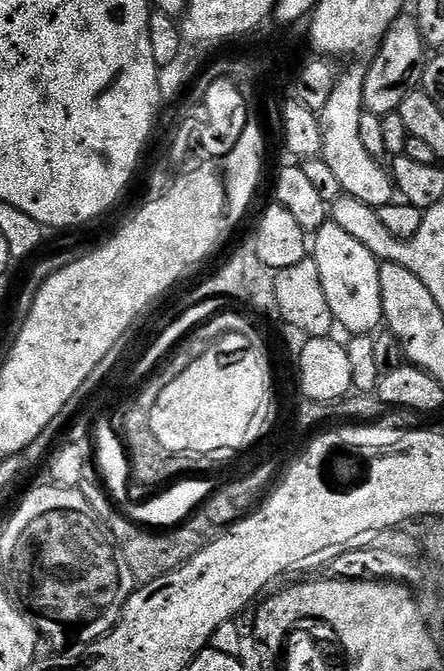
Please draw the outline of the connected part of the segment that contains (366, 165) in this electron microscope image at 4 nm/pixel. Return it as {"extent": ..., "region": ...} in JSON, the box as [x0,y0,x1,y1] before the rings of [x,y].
{"extent":[318,72,398,209],"region":[[[348,72],[345,76],[343,73],[337,79],[330,102],[318,114],[324,146],[322,158],[338,178],[343,195],[358,198],[358,202],[366,202],[366,206],[377,209],[393,203],[398,193],[391,171],[381,161],[374,159],[362,142],[362,114],[365,110],[364,72]]]}

